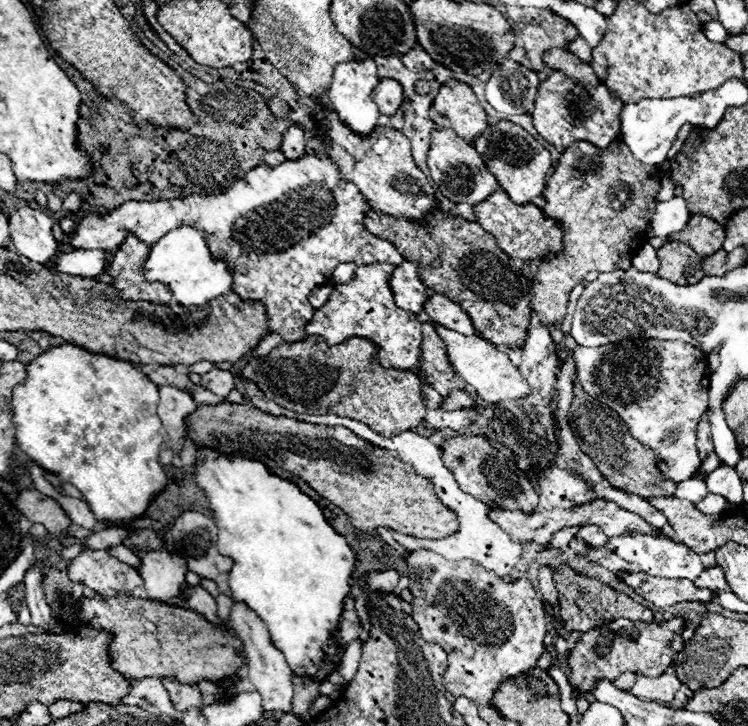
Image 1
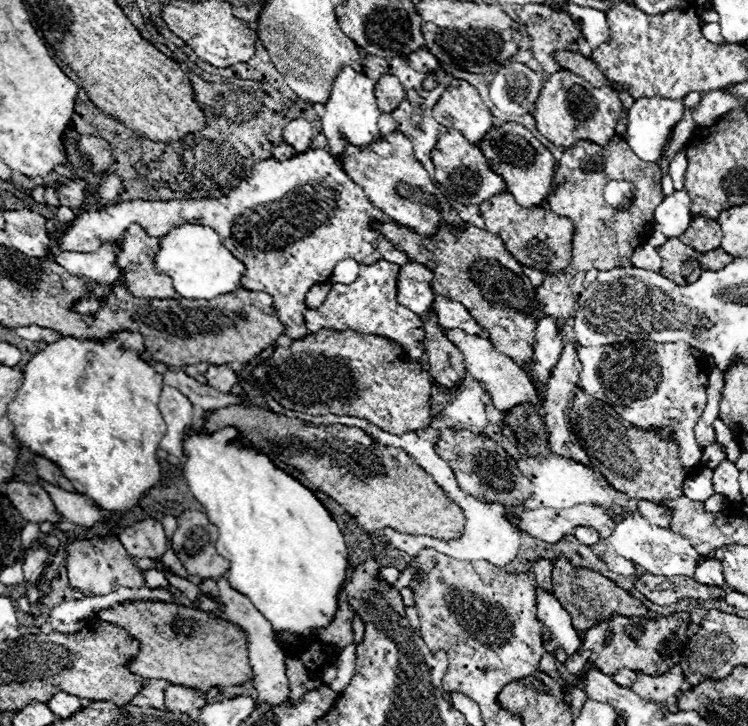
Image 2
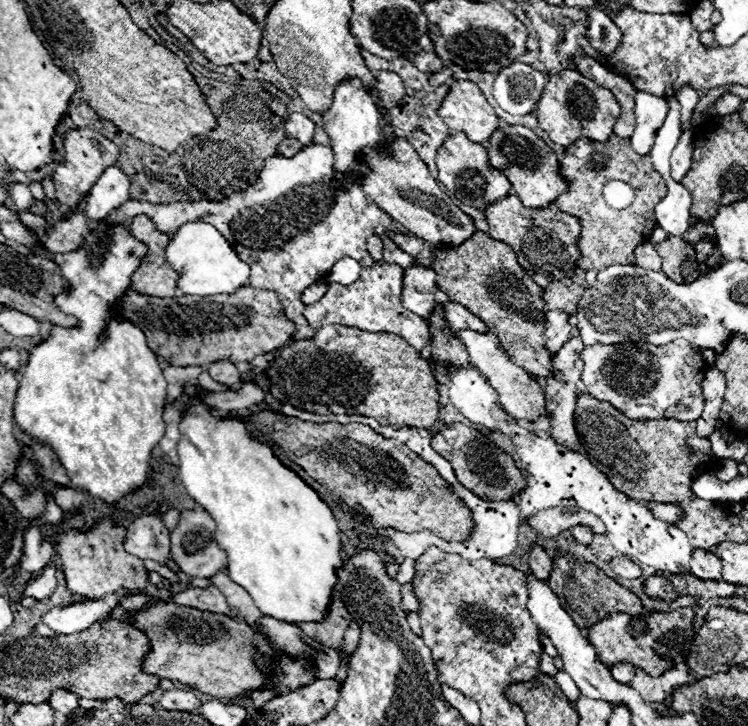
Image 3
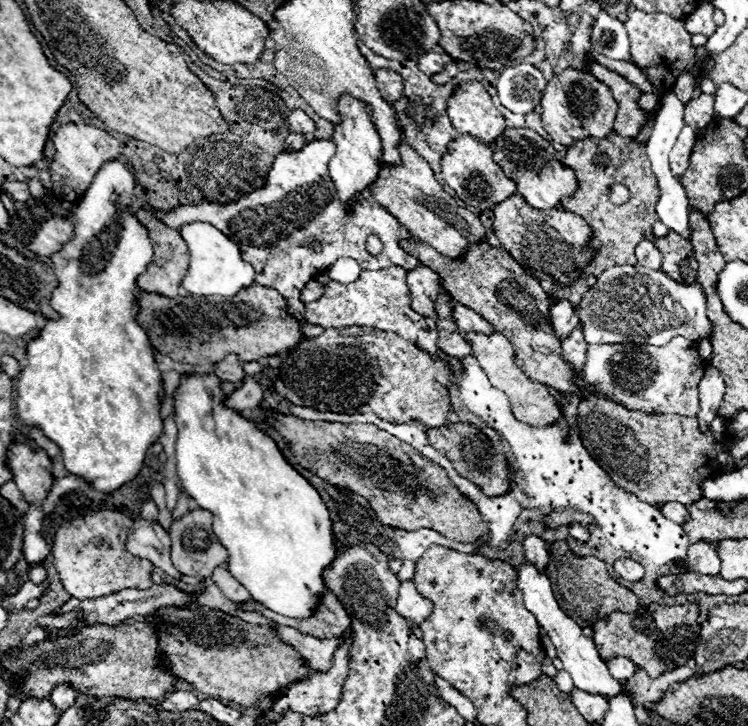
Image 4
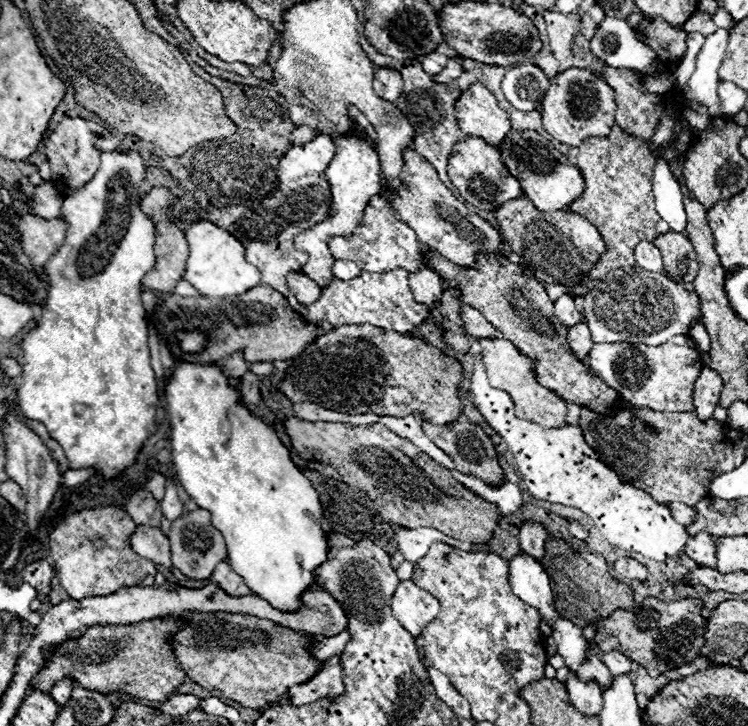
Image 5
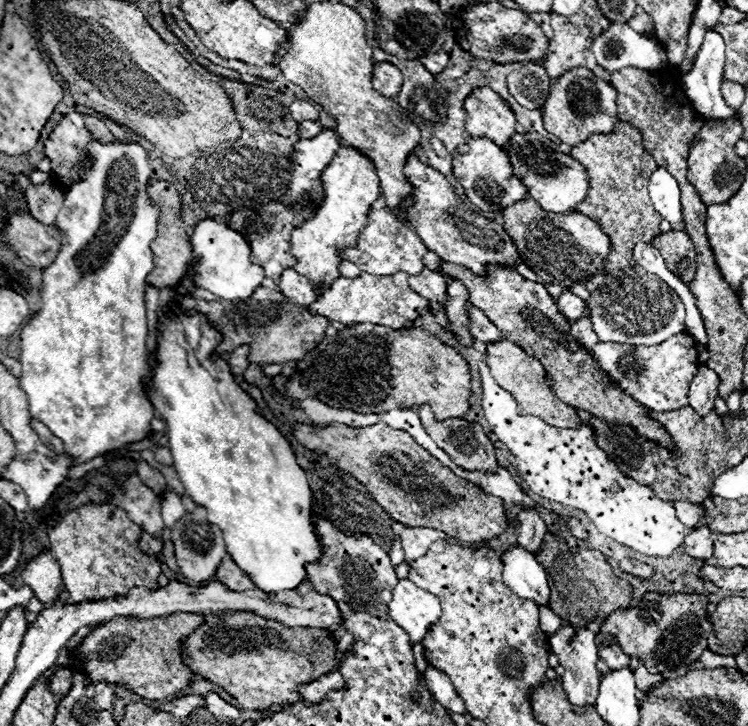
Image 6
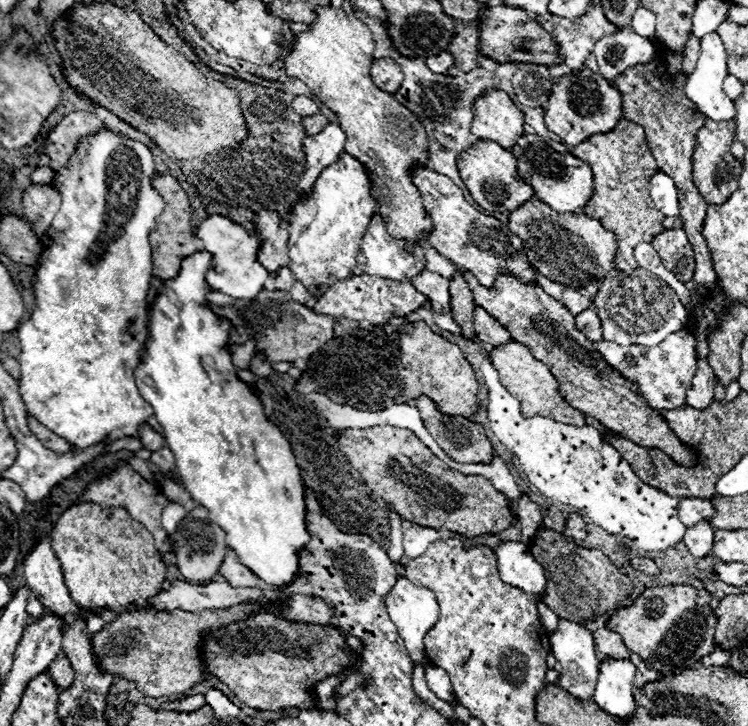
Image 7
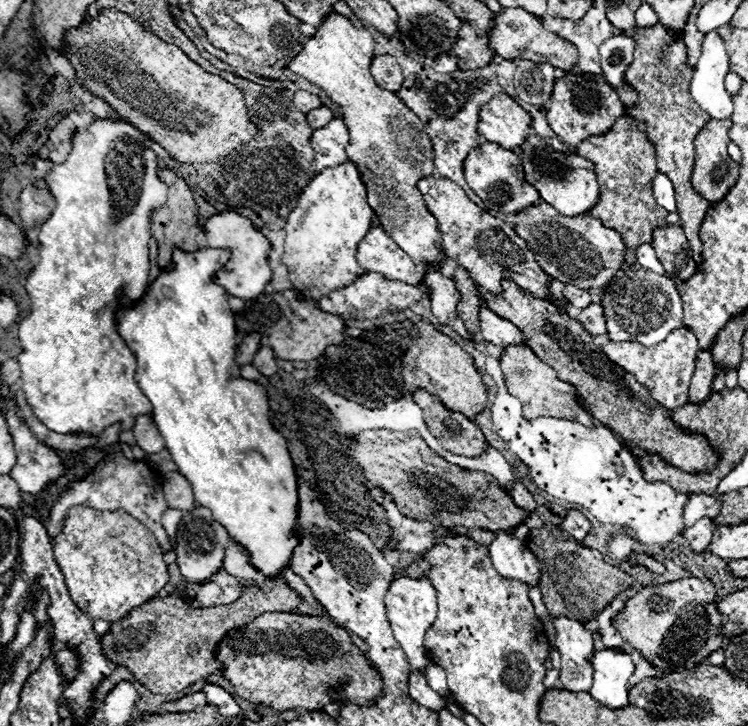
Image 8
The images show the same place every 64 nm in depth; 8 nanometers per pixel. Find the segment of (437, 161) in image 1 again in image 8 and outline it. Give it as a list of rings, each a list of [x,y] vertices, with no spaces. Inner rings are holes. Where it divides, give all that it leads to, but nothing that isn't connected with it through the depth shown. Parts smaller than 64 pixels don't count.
[[[494,142],[482,144],[482,148],[476,148],[466,158],[464,174],[466,174],[466,182],[470,184],[470,188],[486,202],[488,210],[492,210],[492,212],[518,214],[520,210],[540,202],[538,190],[524,180],[520,156],[514,154],[512,150],[506,150],[506,148],[498,146],[498,144],[494,144]]]

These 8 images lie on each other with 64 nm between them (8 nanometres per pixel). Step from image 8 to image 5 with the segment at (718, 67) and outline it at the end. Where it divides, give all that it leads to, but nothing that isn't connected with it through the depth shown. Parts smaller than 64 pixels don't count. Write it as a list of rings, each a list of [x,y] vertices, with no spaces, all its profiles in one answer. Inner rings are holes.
[[[718,28],[716,32],[706,36],[704,46],[696,60],[696,70],[688,80],[686,98],[696,100],[700,106],[706,106],[712,118],[724,116],[718,98],[718,70],[724,60],[724,52],[728,46],[728,28]]]

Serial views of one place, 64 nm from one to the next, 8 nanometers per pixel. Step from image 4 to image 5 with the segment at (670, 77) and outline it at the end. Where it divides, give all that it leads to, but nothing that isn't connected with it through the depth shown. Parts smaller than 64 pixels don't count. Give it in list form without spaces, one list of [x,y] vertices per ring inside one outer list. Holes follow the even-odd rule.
[[[632,14],[628,18],[634,32],[642,36],[656,52],[662,62],[674,62],[680,60],[686,52],[686,32],[668,26],[664,20],[646,18],[644,14]]]

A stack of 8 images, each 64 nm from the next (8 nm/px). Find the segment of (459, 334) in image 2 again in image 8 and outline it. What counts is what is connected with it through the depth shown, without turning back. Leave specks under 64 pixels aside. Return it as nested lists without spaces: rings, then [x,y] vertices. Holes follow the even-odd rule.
[[[506,346],[500,358],[500,368],[504,372],[504,382],[508,392],[522,402],[526,420],[534,420],[538,416],[552,416],[552,418],[578,420],[580,424],[594,426],[594,418],[580,404],[576,388],[568,382],[562,382],[556,376],[556,372],[548,364],[544,364],[528,346]]]

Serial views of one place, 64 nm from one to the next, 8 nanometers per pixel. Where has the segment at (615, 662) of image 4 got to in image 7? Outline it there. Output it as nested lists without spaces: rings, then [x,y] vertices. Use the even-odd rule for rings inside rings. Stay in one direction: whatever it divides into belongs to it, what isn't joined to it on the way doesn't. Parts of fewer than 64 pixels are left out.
[[[604,614],[604,616],[598,616],[598,618],[596,618],[596,622],[598,622],[598,630],[594,632],[596,646],[598,646],[600,654],[604,654],[604,656],[612,656],[612,658],[628,658],[630,652],[628,652],[628,648],[624,646],[620,634],[608,630],[608,626],[606,626],[608,618],[610,618],[610,614]]]

